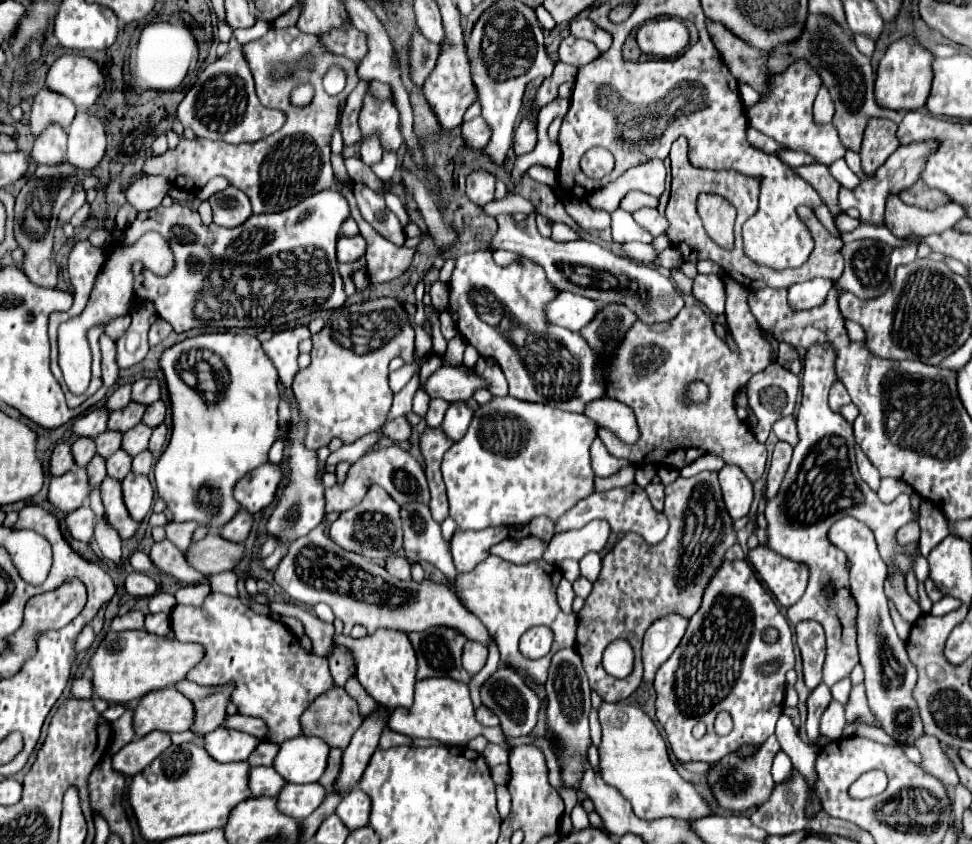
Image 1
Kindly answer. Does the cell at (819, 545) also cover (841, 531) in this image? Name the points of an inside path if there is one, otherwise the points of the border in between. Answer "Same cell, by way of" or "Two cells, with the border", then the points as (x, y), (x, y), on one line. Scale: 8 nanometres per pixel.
Two cells, with the border (847, 559), (843, 551), (828, 539), (830, 527), (842, 517), (852, 516), (861, 521), (861, 523), (865, 523), (875, 536), (877, 548)

